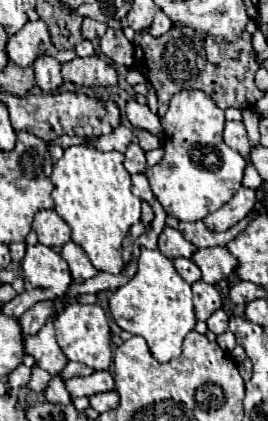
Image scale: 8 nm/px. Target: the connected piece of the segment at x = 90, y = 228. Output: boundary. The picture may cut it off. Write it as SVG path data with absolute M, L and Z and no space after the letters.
M82 145L68 147L54 165L50 181L54 183L52 199L56 213L70 225L72 241L84 249L98 271L120 275L124 269L122 239L140 219L140 199L130 191L130 173L122 165L122 153L102 153Z

